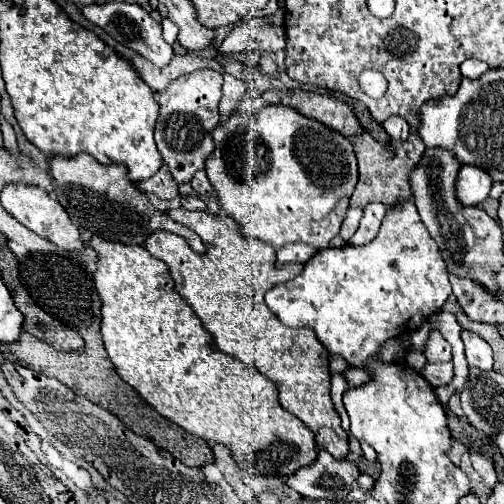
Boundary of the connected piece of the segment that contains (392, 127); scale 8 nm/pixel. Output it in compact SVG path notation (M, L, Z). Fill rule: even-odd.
M391 116L389 120L383 122L383 128L385 128L385 132L387 132L393 140L399 140L399 142L405 142L407 136L409 136L409 132L411 132L409 124L407 124L401 116Z

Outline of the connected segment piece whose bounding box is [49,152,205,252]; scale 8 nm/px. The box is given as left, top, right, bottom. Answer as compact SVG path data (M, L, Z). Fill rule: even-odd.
M85 152L65 158L53 156L49 158L49 174L53 176L53 194L59 204L67 210L73 224L79 230L89 230L95 236L101 236L111 242L123 244L139 244L143 246L145 238L155 230L167 230L173 234L183 236L195 252L205 252L201 238L191 232L187 226L171 220L165 212L159 212L145 194L127 178L127 168L123 164L103 166L97 160L89 158Z

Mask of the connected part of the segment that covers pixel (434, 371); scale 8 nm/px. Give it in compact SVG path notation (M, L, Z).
M443 362L443 364L425 364L425 368L421 370L421 374L429 380L429 384L433 388L441 386L441 384L449 384L453 380L453 364L451 362Z

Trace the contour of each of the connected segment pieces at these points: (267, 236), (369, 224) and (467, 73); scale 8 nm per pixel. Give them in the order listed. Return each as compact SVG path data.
M265 106L255 114L231 114L229 120L217 124L211 132L215 150L205 162L207 176L217 192L223 210L241 226L241 230L273 248L303 242L317 250L327 248L329 240L341 226L345 212L349 210L349 198L359 180L357 156L353 142L347 136L339 136L325 124L305 118L289 106Z
M371 202L365 212L363 212L363 218L361 218L361 224L359 224L359 230L355 232L355 236L351 238L351 244L367 244L371 242L379 228L381 228L381 220L387 212L387 206L381 204L381 202Z
M465 60L463 64L461 64L461 74L463 74L463 78L469 78L469 80L477 80L477 78L481 78L485 72L489 70L489 66L485 64L485 62L481 62L481 60Z

